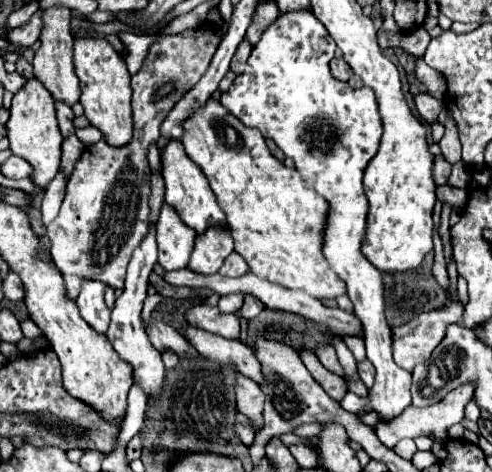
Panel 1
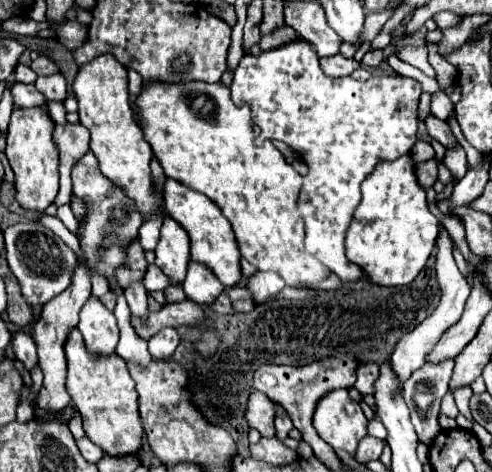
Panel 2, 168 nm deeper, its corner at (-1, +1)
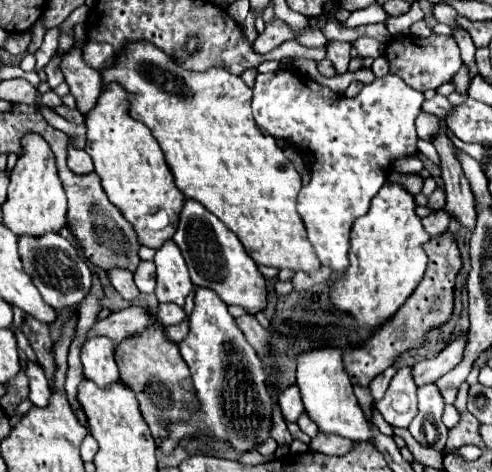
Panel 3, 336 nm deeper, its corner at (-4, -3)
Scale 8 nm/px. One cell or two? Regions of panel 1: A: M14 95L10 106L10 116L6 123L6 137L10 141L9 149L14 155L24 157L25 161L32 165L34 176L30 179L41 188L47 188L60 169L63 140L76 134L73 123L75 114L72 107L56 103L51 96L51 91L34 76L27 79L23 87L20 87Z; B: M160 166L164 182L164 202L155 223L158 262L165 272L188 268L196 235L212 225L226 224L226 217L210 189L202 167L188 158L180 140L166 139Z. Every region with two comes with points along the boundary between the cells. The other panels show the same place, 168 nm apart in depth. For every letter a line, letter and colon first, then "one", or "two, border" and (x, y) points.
A: two, border (55, 101), (57, 126), (63, 139)
B: two, border (164, 202), (169, 204), (198, 233)

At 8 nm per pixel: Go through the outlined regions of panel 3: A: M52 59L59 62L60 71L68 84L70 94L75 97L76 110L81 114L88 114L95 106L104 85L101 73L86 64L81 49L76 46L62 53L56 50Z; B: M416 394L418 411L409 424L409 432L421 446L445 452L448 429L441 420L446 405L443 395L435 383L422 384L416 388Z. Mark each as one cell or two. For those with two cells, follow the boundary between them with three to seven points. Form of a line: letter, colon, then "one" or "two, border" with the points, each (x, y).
A: one
B: one

